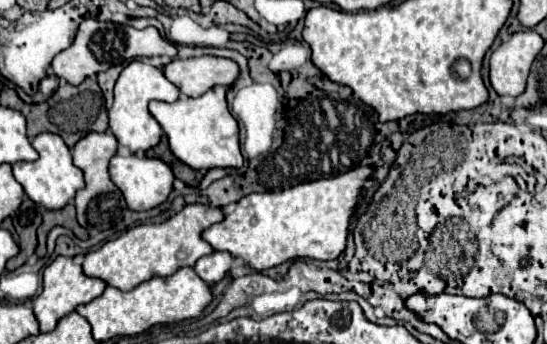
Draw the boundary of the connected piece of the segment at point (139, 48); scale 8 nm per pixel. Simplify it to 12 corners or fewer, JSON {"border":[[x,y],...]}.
{"border":[[84,19],[52,69],[68,83],[136,57],[176,57],[158,29]]}

